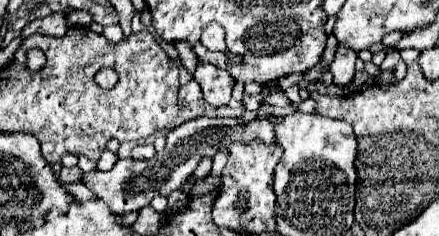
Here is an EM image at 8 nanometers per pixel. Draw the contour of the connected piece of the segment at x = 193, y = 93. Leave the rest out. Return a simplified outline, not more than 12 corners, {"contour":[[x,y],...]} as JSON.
{"contour":[[189,80],[179,90],[179,100],[201,100],[199,84]]}

